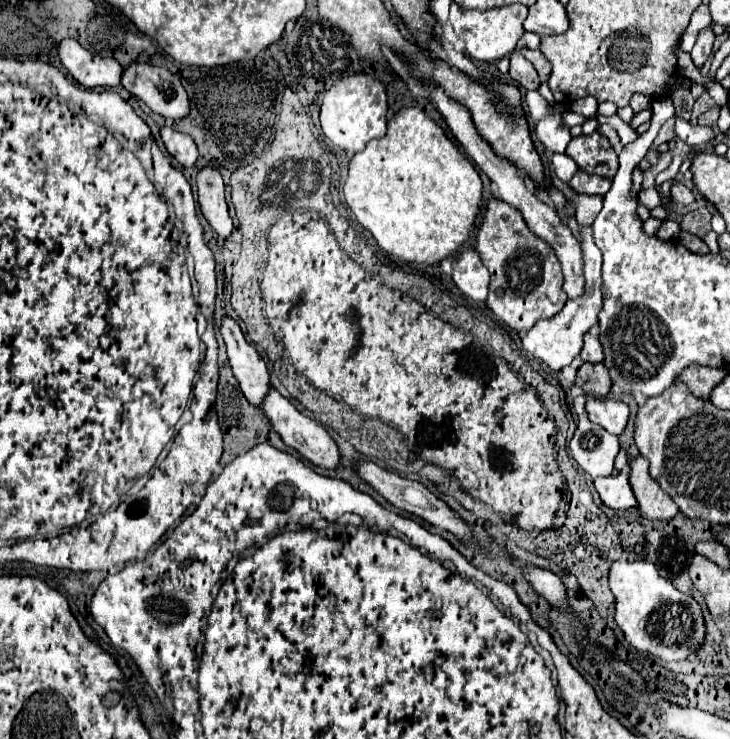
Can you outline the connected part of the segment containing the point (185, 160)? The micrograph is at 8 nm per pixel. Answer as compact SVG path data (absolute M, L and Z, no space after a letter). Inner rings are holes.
M162 126L160 128L160 136L162 136L162 142L164 142L168 154L172 158L176 158L184 168L190 168L190 166L196 164L198 150L196 150L194 140L188 134L182 134L178 130Z

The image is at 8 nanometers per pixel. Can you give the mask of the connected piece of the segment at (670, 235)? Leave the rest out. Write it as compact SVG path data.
M664 220L656 232L656 238L658 240L676 240L680 234L680 226L672 220Z

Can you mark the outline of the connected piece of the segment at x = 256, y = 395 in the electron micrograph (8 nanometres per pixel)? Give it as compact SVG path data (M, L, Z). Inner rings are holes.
M232 318L222 320L220 334L228 348L228 360L242 388L242 394L252 406L260 408L264 398L268 396L268 390L272 388L264 358L250 342L246 342L240 326Z

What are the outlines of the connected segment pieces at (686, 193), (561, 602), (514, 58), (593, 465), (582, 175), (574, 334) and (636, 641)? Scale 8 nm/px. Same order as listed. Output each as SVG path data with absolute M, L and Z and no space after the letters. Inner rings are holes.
M674 182L670 188L670 198L672 202L680 202L680 204L692 204L694 202L694 192L682 184L682 182Z
M536 566L526 568L524 574L526 574L528 582L532 582L534 590L538 594L542 594L552 606L566 608L566 588L556 574L552 574L550 570L544 570L544 568L536 568Z
M518 50L510 56L508 74L516 84L520 84L526 90L536 90L540 86L540 80L538 80L538 74L536 74L534 66Z
M574 398L574 410L578 414L578 428L574 432L574 438L570 442L570 452L578 466L582 464L584 472L588 472L592 478L598 476L610 476L614 470L614 458L620 452L618 436L604 432L598 424L592 424L588 416L584 416L584 400L578 402Z
M578 170L572 180L568 182L568 186L576 192L576 194L598 194L604 196L610 188L612 180L604 178L604 176L596 176L596 174L588 174L584 170Z
M590 226L580 228L580 234L582 234L582 254L584 254L584 278L586 278L584 296L580 296L580 300L568 300L556 316L548 320L538 320L522 338L522 348L532 356L540 358L542 362L546 362L552 370L562 370L572 362L574 356L580 354L582 336L588 332L588 328L592 328L598 322L598 312L602 310L602 276L600 276L602 256L592 240L592 228Z
M618 560L610 566L608 584L616 598L616 624L638 652L674 662L688 658L702 644L704 620L700 606L690 594L678 592L670 580L662 578L652 562Z

